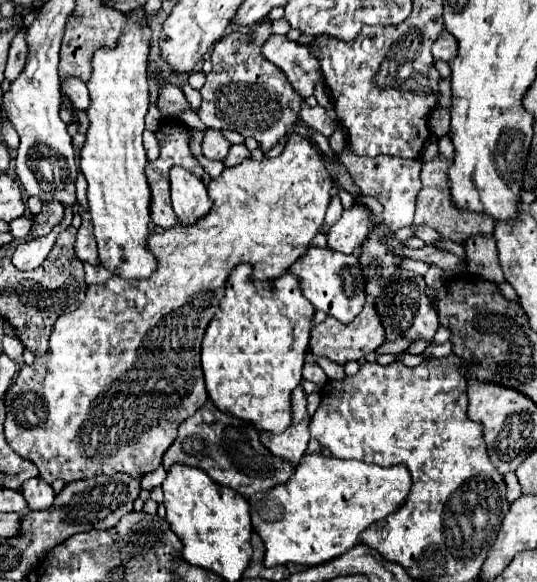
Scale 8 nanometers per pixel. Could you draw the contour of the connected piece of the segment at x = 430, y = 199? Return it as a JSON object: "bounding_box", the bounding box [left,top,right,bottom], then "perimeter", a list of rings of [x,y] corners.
{"bounding_box":[414,156,494,244],"perimeter":[[[444,156],[436,158],[436,160],[428,160],[422,164],[422,190],[418,194],[416,200],[416,216],[414,216],[414,226],[418,224],[428,224],[432,226],[440,236],[462,244],[466,238],[474,236],[474,234],[492,234],[494,230],[494,220],[490,216],[484,214],[474,214],[468,210],[458,210],[452,200],[450,200],[450,190],[446,186],[446,170],[452,162]]]}

